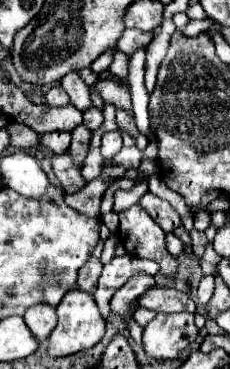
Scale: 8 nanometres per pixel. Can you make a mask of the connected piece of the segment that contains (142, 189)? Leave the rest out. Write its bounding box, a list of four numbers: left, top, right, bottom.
[114,176,150,212]

